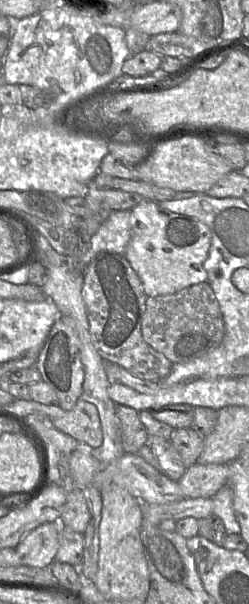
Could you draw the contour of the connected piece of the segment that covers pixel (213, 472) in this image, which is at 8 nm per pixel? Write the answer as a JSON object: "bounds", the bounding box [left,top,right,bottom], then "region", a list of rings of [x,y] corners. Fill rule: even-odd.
{"bounds":[178,464,229,498],"region":[[[201,464],[187,468],[178,480],[184,498],[209,498],[228,485],[229,464]]]}

